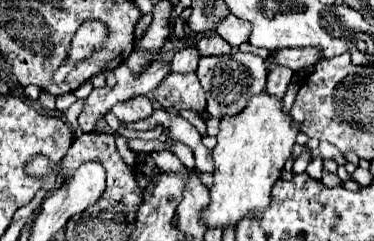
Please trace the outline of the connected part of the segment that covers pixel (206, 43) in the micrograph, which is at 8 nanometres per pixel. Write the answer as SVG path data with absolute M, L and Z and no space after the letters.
M210 34L204 36L196 42L196 48L200 50L200 56L212 56L212 54L228 54L230 52L230 44L220 38L218 34Z

